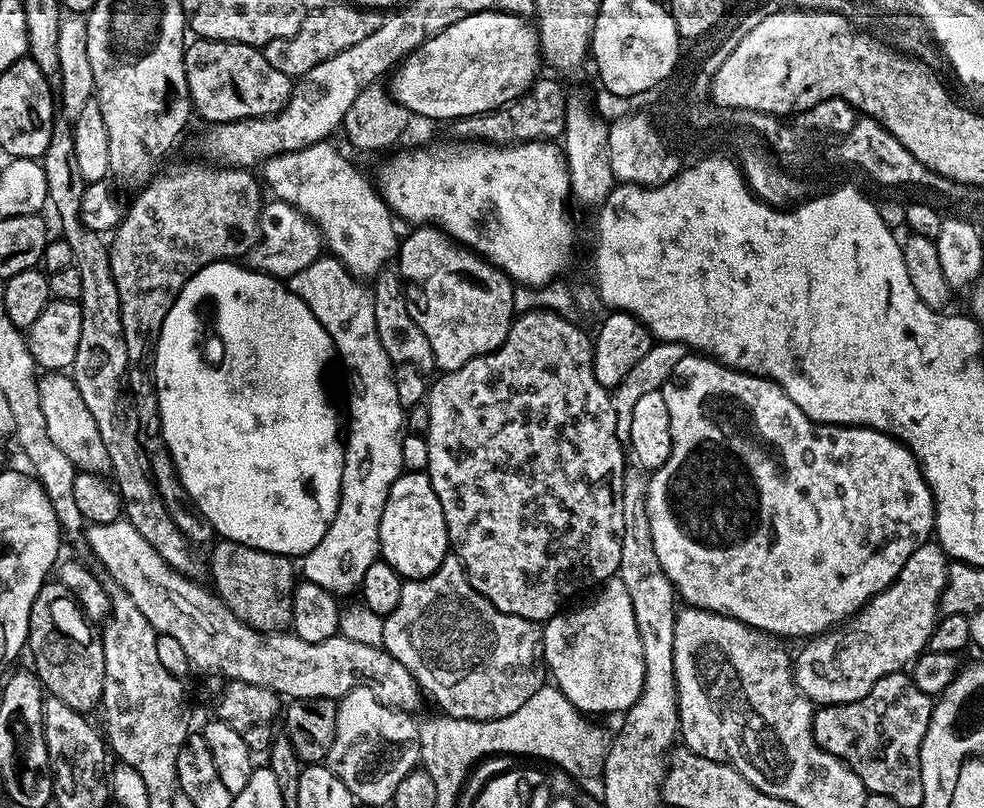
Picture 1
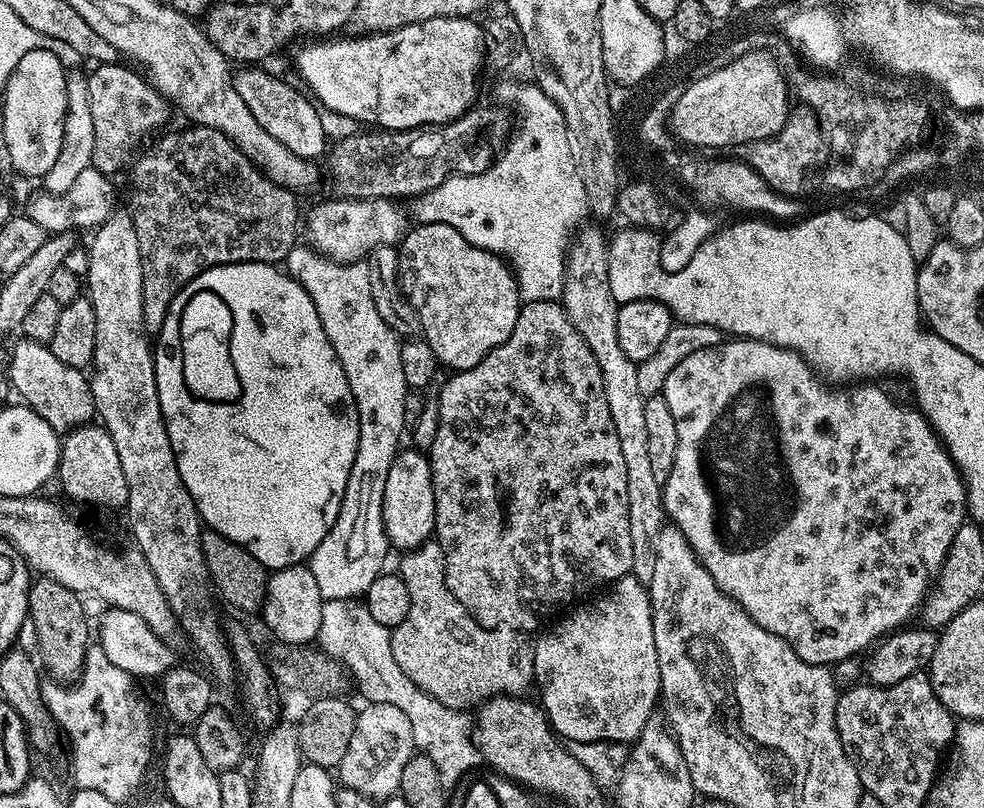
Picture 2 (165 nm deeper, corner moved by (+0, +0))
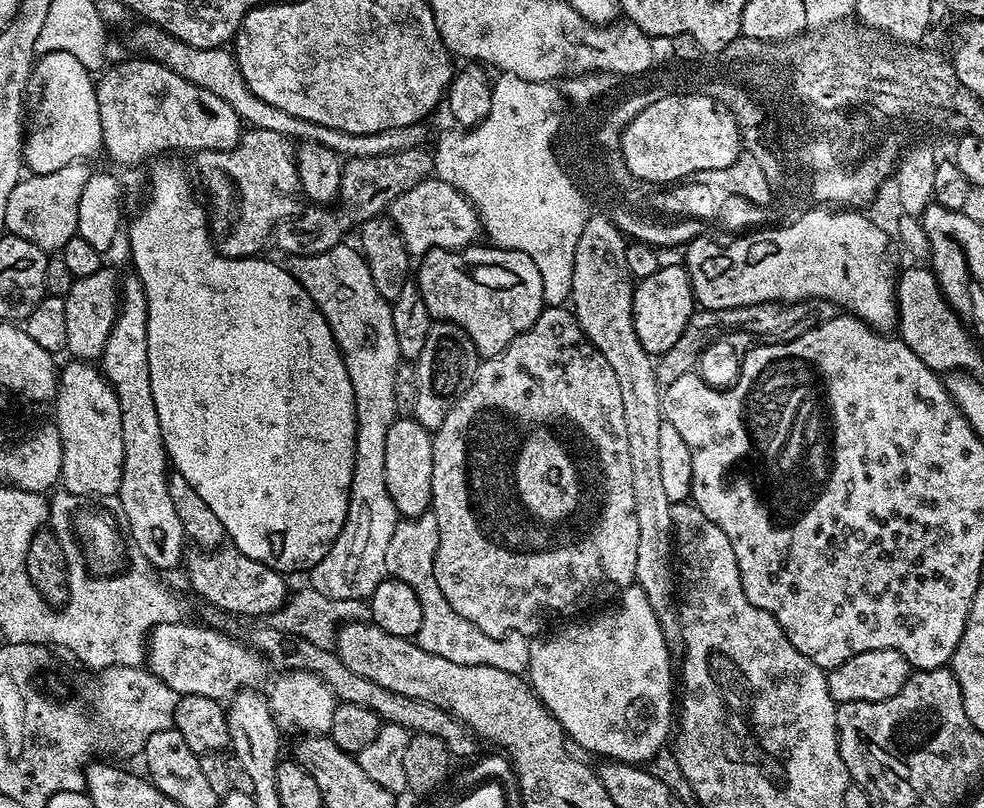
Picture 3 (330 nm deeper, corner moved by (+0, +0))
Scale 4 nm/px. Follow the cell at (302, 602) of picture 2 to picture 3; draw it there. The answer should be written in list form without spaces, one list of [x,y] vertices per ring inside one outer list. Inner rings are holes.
[[[221,546],[215,550],[192,550],[186,556],[188,584],[200,595],[203,603],[213,604],[227,614],[271,617],[290,595],[283,571],[273,565],[254,562],[236,548]]]

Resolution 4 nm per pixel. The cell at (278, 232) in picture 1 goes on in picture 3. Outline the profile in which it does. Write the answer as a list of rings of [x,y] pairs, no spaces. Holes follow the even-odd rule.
[[[437,178],[418,182],[418,186],[394,198],[386,212],[402,234],[402,242],[412,258],[425,256],[435,248],[471,248],[482,236],[477,207],[454,186]]]

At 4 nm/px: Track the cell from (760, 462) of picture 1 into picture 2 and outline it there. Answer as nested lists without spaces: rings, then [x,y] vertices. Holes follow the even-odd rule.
[[[743,338],[729,339],[727,342],[719,344],[717,348],[697,350],[694,354],[690,354],[690,358],[682,358],[682,362],[678,362],[678,366],[674,366],[674,370],[670,370],[670,375],[666,378],[666,386],[662,394],[666,398],[666,406],[670,406],[670,415],[674,417],[674,426],[678,429],[678,454],[674,454],[674,470],[670,470],[670,478],[662,485],[664,489],[664,515],[676,525],[678,530],[682,530],[682,534],[688,539],[694,550],[696,559],[706,566],[706,570],[710,570],[710,578],[714,578],[714,582],[718,582],[720,589],[734,602],[738,602],[742,606],[742,610],[746,610],[746,614],[750,614],[750,618],[754,622],[758,622],[758,626],[770,630],[770,634],[785,640],[796,651],[798,658],[802,658],[802,662],[832,666],[841,660],[848,660],[860,654],[856,652],[862,651],[861,653],[863,653],[877,638],[883,638],[903,629],[911,621],[908,619],[915,612],[921,611],[930,591],[930,585],[939,573],[941,566],[944,565],[944,560],[948,557],[948,551],[958,530],[966,523],[968,492],[964,488],[964,480],[956,468],[956,463],[952,461],[950,454],[944,448],[943,442],[937,436],[936,431],[932,429],[932,423],[920,411],[895,404],[882,389],[875,388],[876,386],[872,382],[852,382],[847,386],[833,386],[817,376],[797,352],[792,352],[789,348],[779,348],[761,340],[745,340]]]

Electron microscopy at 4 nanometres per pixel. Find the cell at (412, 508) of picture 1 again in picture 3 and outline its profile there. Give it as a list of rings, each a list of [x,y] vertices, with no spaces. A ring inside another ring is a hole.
[[[414,418],[393,419],[390,434],[384,436],[384,477],[386,490],[390,490],[393,509],[401,517],[421,516],[432,506],[432,437]]]

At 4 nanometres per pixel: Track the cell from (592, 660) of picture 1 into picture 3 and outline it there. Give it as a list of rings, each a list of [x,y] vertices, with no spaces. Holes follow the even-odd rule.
[[[636,583],[625,588],[615,604],[616,608],[605,607],[583,618],[569,619],[539,636],[531,637],[528,641],[530,662],[526,679],[532,691],[548,707],[548,713],[564,728],[565,737],[573,745],[576,743],[588,752],[597,752],[600,758],[643,765],[669,743],[674,728],[674,660],[666,650],[654,606],[650,606],[646,593]]]

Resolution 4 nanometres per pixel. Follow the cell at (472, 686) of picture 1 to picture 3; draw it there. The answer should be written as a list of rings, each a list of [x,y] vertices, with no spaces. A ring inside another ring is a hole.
[[[429,510],[421,516],[401,519],[392,529],[390,546],[386,546],[384,555],[385,573],[393,580],[406,582],[406,586],[418,594],[418,603],[422,605],[422,626],[414,637],[418,647],[430,654],[450,658],[450,662],[455,664],[494,666],[494,670],[506,670],[515,676],[527,673],[530,662],[529,637],[517,632],[509,632],[506,636],[486,634],[478,630],[478,626],[466,622],[466,618],[462,618],[462,614],[458,614],[450,602],[442,598],[438,578],[434,578],[437,550],[438,522],[436,515]]]

